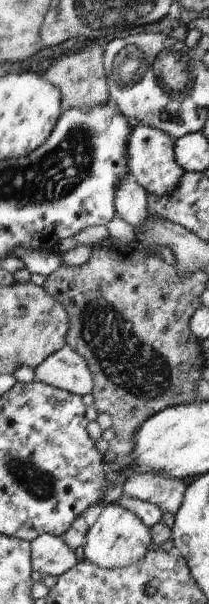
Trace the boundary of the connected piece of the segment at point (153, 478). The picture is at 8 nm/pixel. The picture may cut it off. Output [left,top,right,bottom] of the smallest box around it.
[123,471,188,515]

